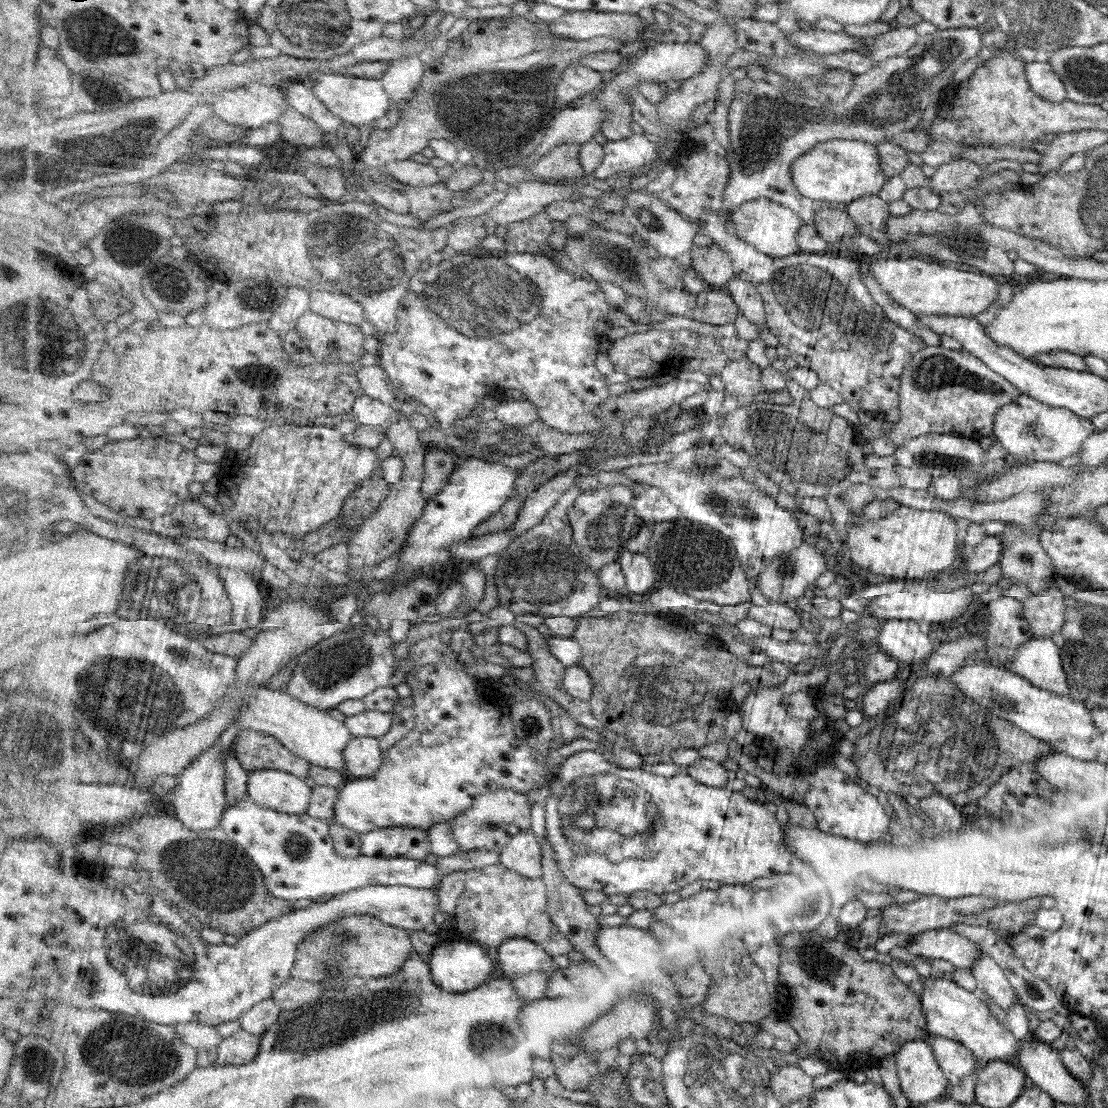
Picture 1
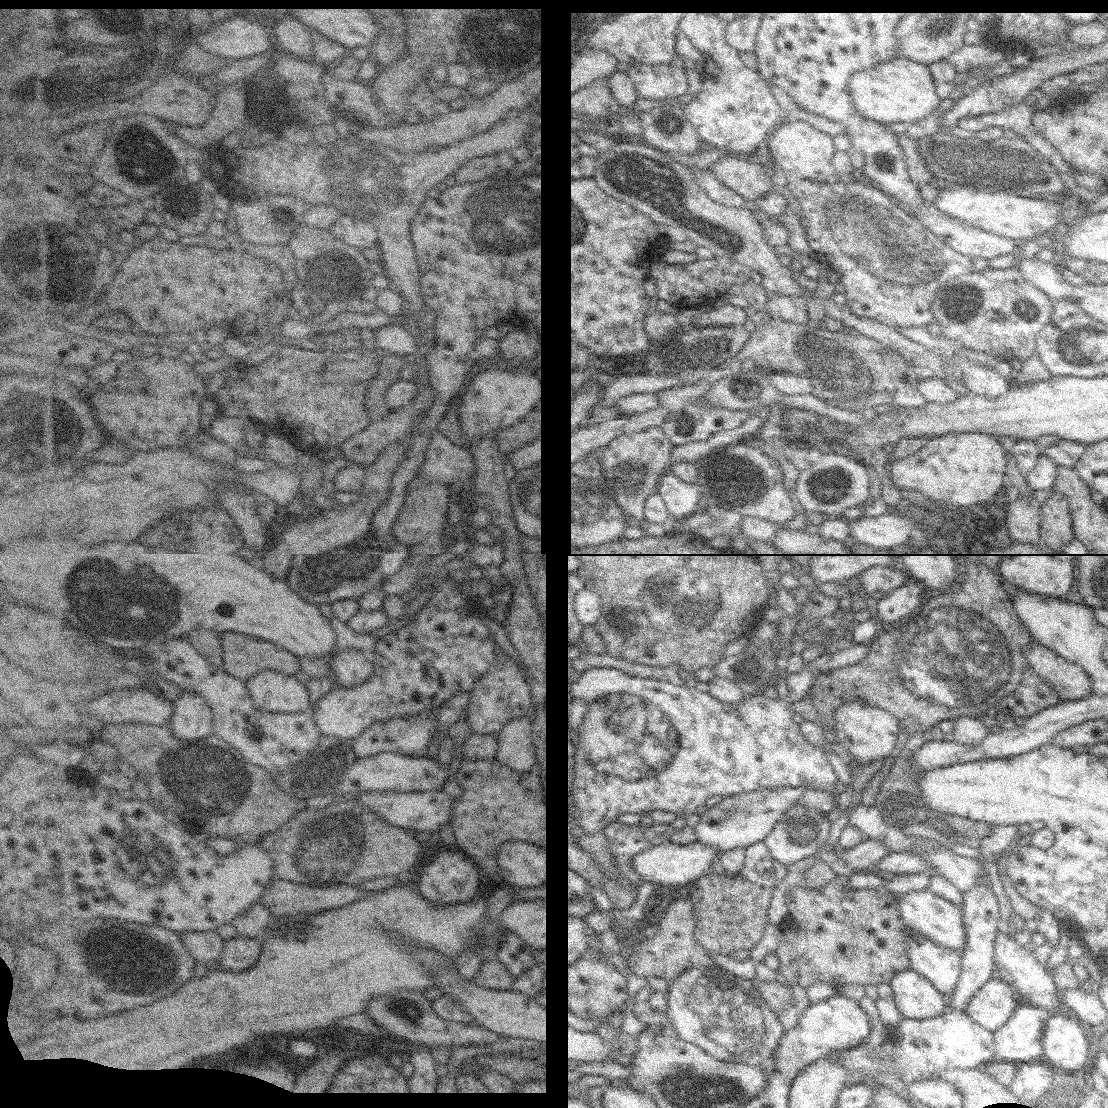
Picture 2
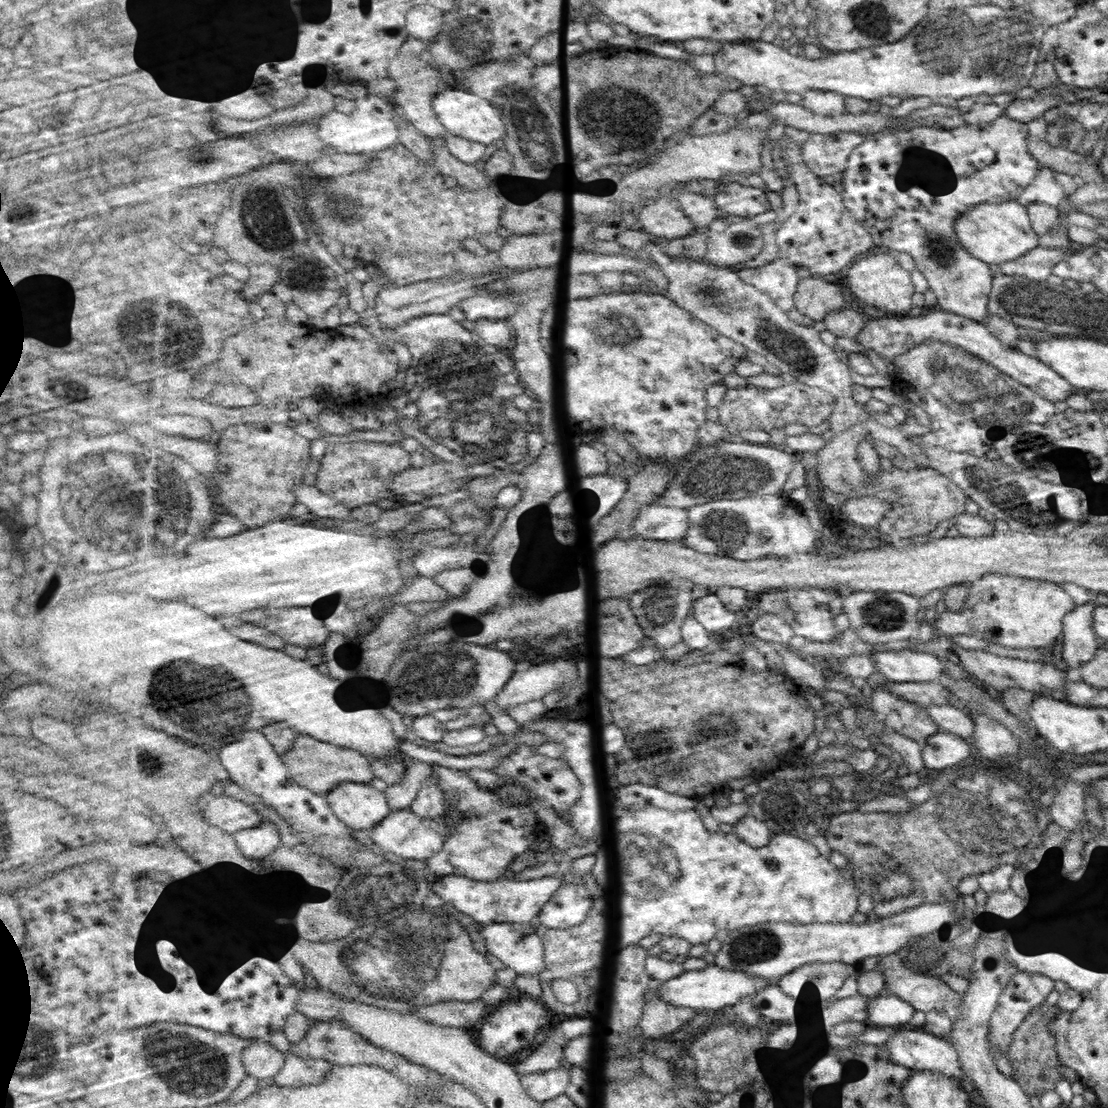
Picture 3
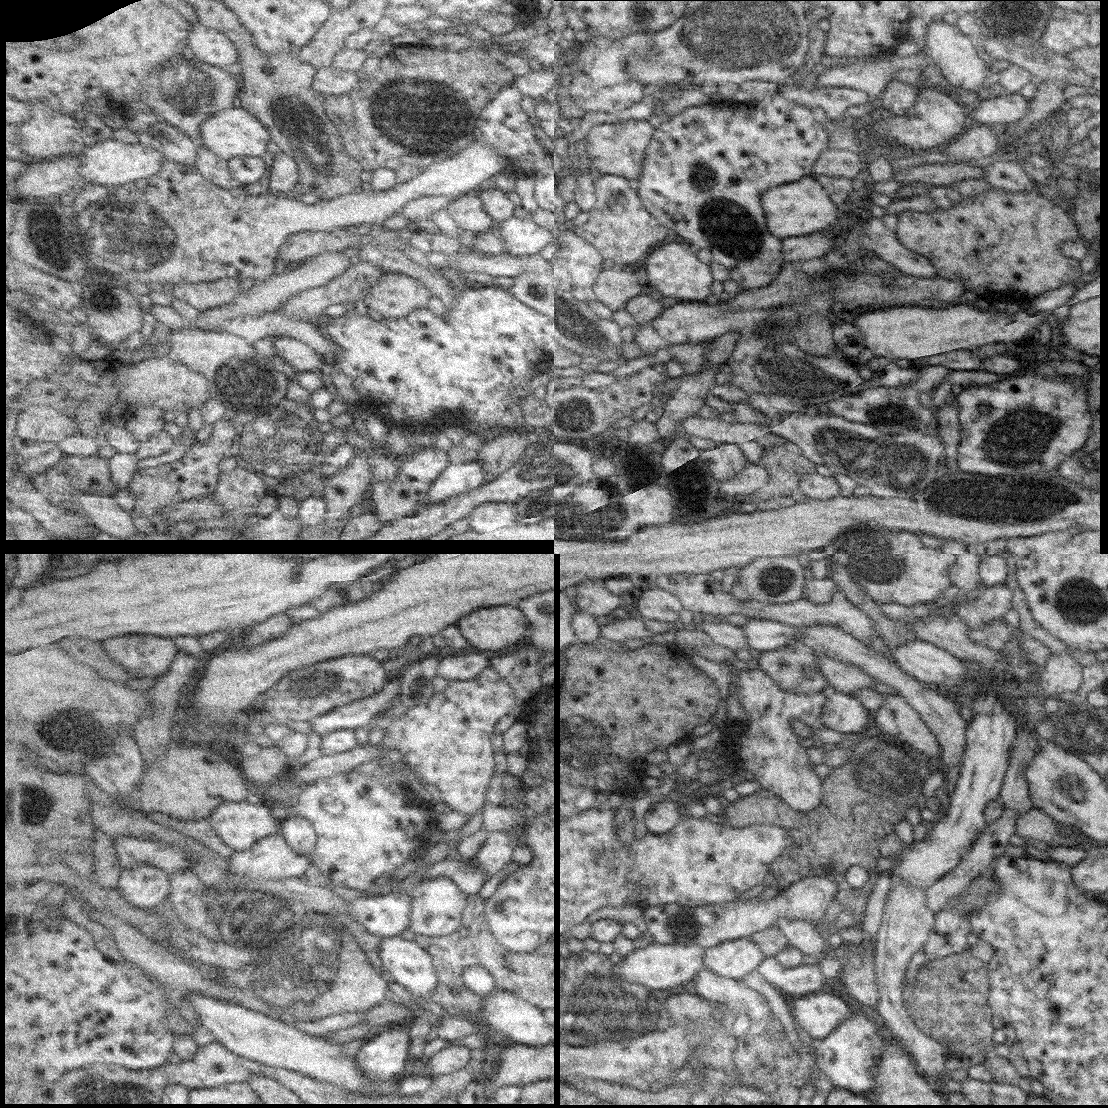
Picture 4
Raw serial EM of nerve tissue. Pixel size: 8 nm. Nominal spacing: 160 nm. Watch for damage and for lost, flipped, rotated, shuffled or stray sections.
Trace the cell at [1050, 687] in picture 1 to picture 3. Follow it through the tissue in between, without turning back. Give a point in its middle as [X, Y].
[1068, 729]

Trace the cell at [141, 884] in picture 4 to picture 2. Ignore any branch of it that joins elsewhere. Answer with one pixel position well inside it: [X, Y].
[195, 721]

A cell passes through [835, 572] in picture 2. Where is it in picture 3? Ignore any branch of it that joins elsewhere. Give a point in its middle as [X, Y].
[950, 720]

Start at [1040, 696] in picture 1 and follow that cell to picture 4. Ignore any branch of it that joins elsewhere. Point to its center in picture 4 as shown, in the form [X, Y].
[1072, 792]

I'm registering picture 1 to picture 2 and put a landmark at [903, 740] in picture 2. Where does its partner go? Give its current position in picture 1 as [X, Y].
[888, 829]

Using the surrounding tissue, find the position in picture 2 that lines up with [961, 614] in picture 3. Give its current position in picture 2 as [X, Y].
[910, 475]

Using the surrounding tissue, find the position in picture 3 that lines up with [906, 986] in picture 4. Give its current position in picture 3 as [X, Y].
[990, 1028]

